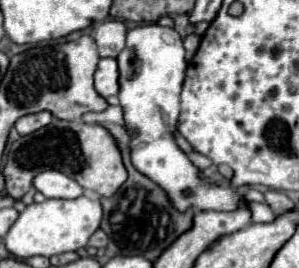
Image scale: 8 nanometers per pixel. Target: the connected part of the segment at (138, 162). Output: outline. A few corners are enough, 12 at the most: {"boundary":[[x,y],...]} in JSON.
{"boundary":[[171,27],[127,33],[119,105],[131,163],[177,211],[267,203],[213,183],[175,141],[185,81]]}

